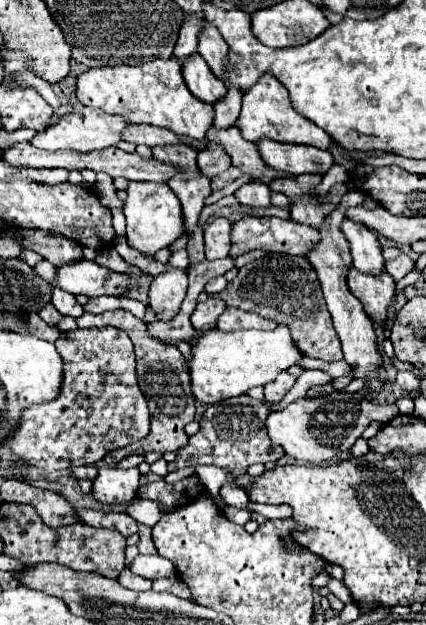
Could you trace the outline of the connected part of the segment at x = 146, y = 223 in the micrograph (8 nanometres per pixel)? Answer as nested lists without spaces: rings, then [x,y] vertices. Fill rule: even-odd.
[[[129,182],[123,214],[127,218],[127,242],[143,254],[155,254],[171,246],[179,234],[183,236],[183,212],[179,198],[167,184],[157,182]]]

